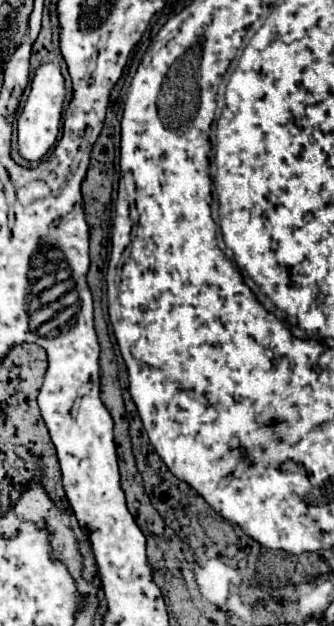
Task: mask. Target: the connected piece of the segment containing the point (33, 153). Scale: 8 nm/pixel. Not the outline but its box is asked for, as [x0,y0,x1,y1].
[17,63,65,161]

